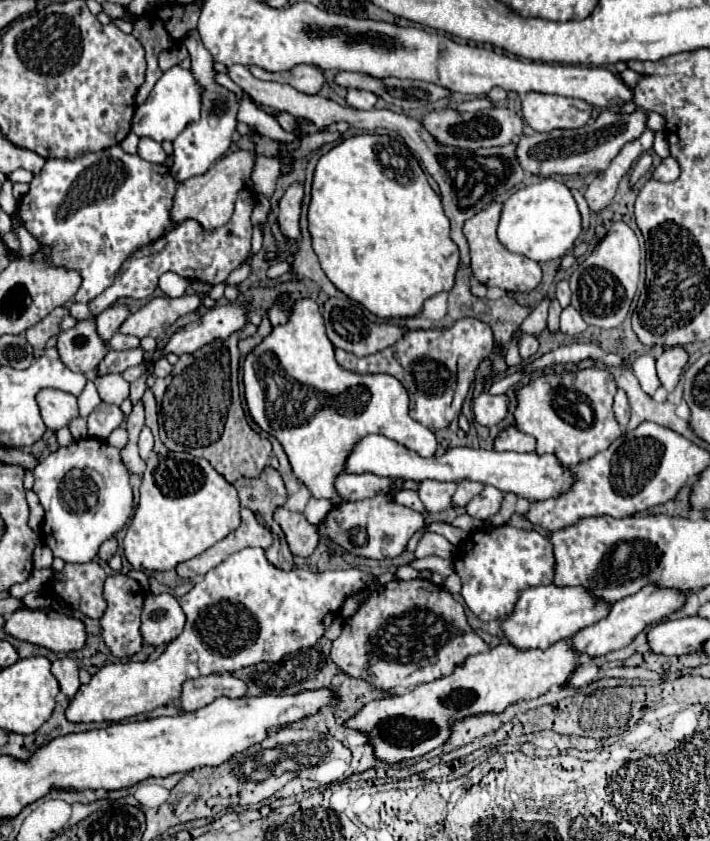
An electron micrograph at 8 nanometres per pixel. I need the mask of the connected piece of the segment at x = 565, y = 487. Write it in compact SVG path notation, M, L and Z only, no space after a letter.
M369 435L359 445L355 445L353 453L347 457L347 473L375 473L381 477L407 477L413 481L463 481L463 477L471 481L479 481L483 485L493 485L505 493L515 493L517 497L525 497L527 501L545 501L551 497L559 497L567 493L573 483L575 475L565 467L555 455L545 453L499 453L499 451L483 451L483 449L469 449L469 447L455 447L445 451L441 457L433 455L429 459L419 457L415 451L383 437L383 435Z

